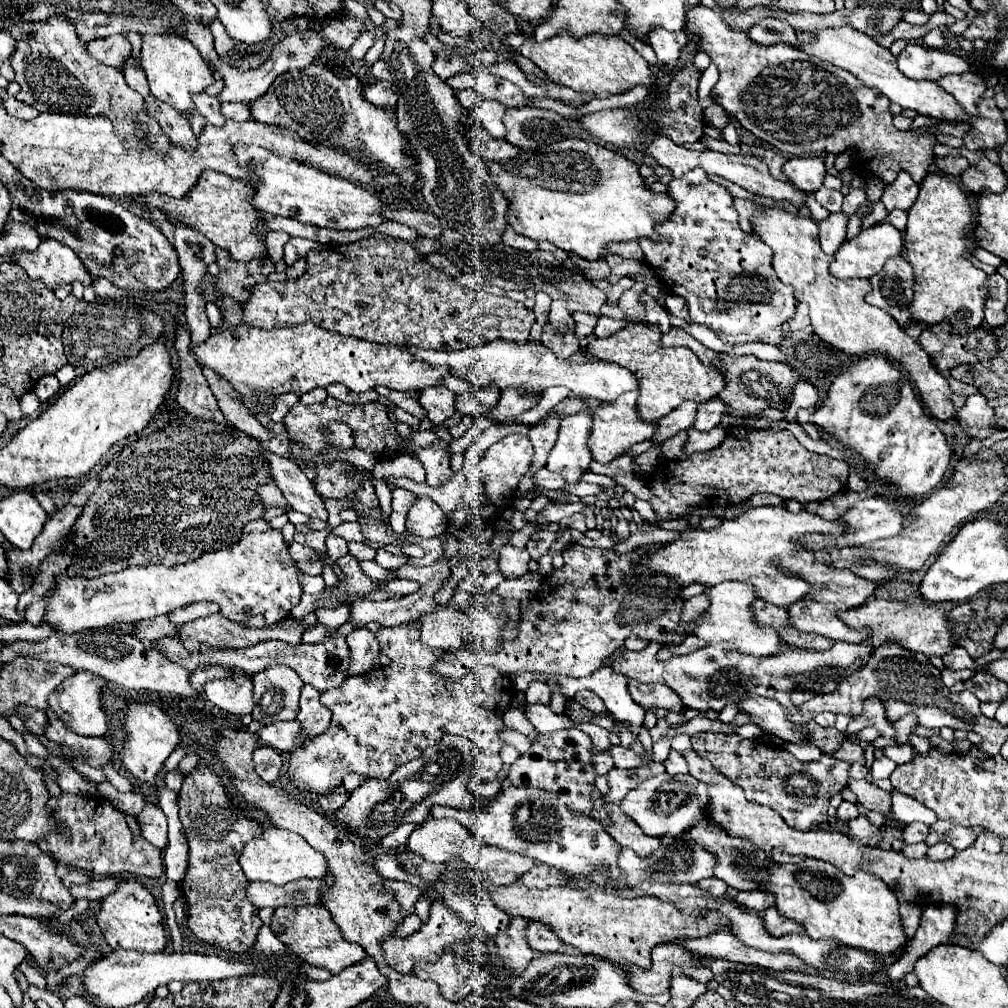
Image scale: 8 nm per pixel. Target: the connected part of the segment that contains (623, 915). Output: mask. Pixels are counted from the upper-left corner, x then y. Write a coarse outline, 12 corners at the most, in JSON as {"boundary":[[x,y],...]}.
{"boundary":[[485,884],[509,916],[651,968],[657,944],[727,930],[657,896]]}

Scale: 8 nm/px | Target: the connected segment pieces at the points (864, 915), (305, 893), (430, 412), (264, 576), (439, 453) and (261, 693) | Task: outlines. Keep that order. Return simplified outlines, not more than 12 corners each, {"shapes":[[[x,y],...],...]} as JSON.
{"shapes":[[[713,820],[689,836],[715,878],[771,892],[813,940],[907,942],[887,884],[805,858],[777,864]],[[301,878],[285,886],[249,882],[257,908],[319,904],[321,880]],[[445,386],[419,392],[433,424],[455,414],[457,394]],[[281,530],[173,568],[57,576],[61,632],[141,622],[211,600],[277,624],[301,600]],[[445,426],[435,432],[439,442],[417,450],[427,484],[439,486],[453,476]],[[289,666],[253,674],[253,720],[295,720],[303,680]]]}

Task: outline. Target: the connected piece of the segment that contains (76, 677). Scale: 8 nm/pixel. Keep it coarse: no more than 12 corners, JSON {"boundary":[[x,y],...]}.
{"boundary":[[75,672],[49,696],[57,716],[81,736],[103,736],[105,682]]}

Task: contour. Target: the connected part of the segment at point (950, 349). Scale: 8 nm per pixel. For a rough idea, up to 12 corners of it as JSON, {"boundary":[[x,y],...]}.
{"boundary":[[989,326],[967,336],[923,330],[919,344],[939,372],[991,360],[999,338]]}

